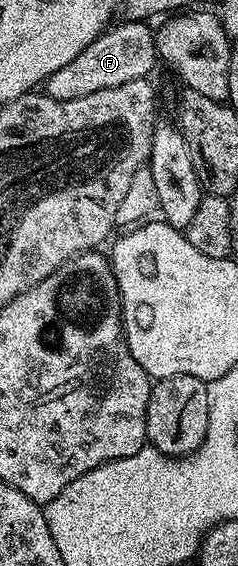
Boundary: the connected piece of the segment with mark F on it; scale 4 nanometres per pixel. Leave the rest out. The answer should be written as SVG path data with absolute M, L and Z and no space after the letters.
M124 19L124 24L112 23L99 35L69 66L61 66L57 74L49 74L45 81L45 94L49 98L68 100L69 98L85 98L97 90L109 90L113 86L125 86L125 82L142 80L150 77L157 65L155 37L146 23Z

